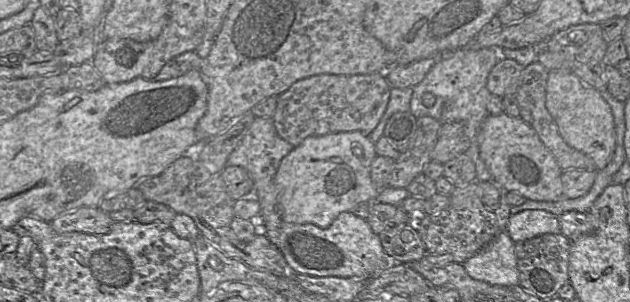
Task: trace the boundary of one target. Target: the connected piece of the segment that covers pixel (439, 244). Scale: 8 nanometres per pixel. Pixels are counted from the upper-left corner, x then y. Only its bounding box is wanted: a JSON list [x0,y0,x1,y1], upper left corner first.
[407,181,500,264]

